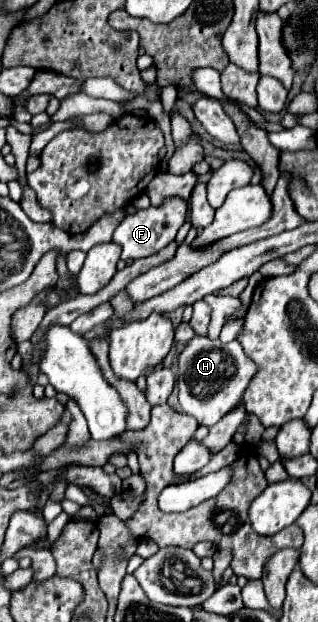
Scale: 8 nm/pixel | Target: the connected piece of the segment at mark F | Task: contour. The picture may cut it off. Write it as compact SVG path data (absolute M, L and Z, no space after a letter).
M168 196L164 198L160 206L148 206L144 210L136 210L134 214L128 214L116 228L112 240L122 246L124 262L146 258L160 252L164 246L168 246L176 238L176 232L186 222L186 216L188 216L188 202L180 196Z

